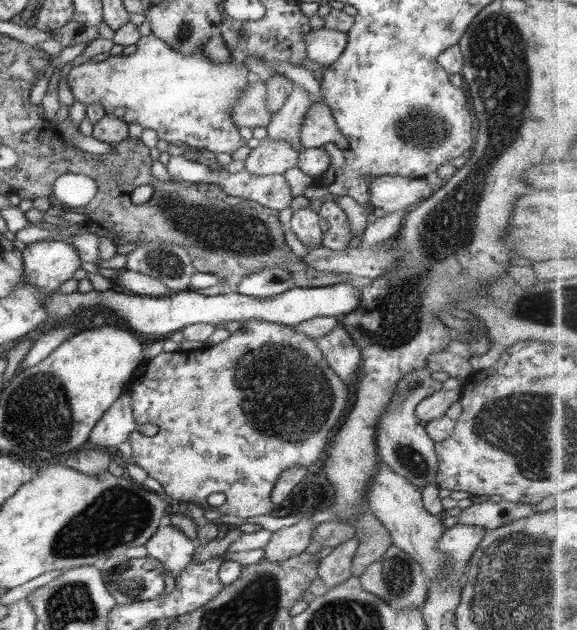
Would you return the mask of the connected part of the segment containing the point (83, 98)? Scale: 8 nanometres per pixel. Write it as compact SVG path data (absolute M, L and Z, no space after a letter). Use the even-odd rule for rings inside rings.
M154 33L141 36L136 43L137 50L130 56L110 56L104 62L94 63L91 60L71 68L67 82L75 101L86 105L99 102L108 114L112 114L128 124L136 122L145 128L156 130L158 138L168 143L188 144L192 148L206 151L232 154L238 148L248 145L248 140L238 132L230 108L234 108L236 100L248 88L250 81L256 76L251 75L244 65L236 65L232 58L226 63L209 62L205 49L200 48L191 54L181 54Z

